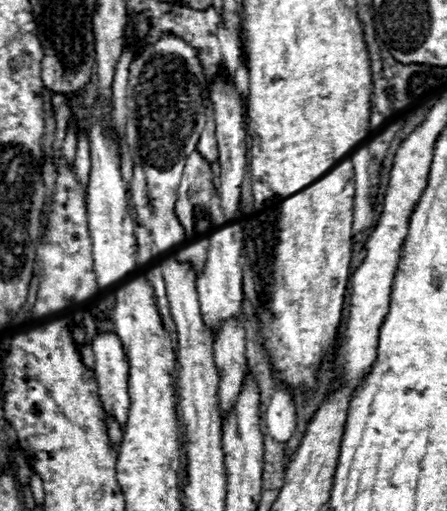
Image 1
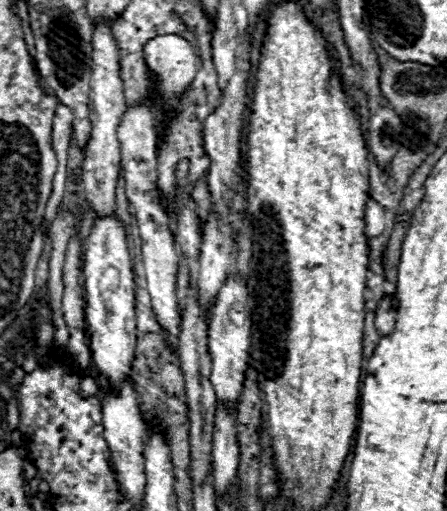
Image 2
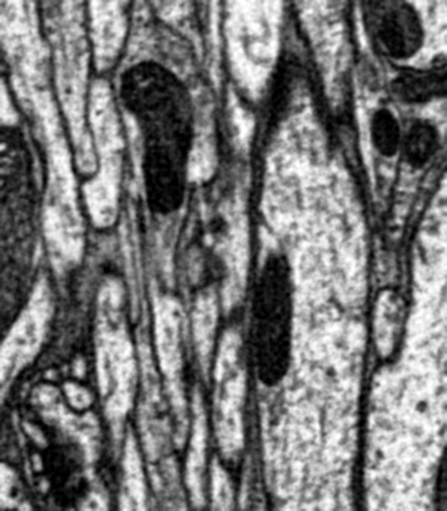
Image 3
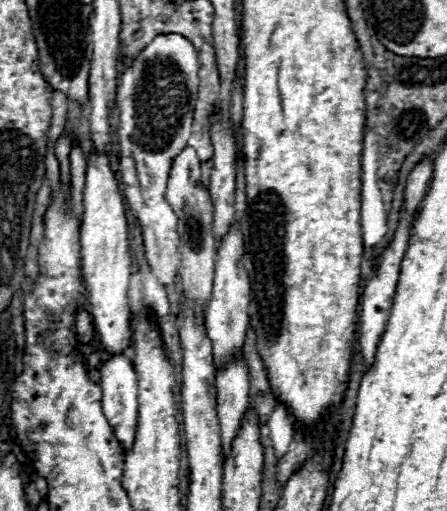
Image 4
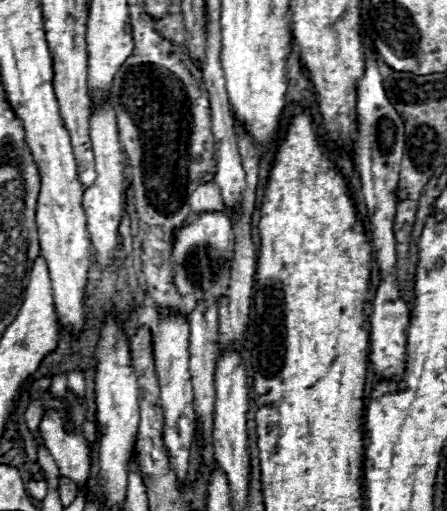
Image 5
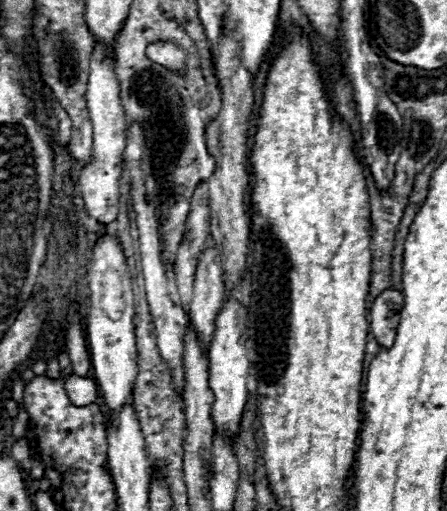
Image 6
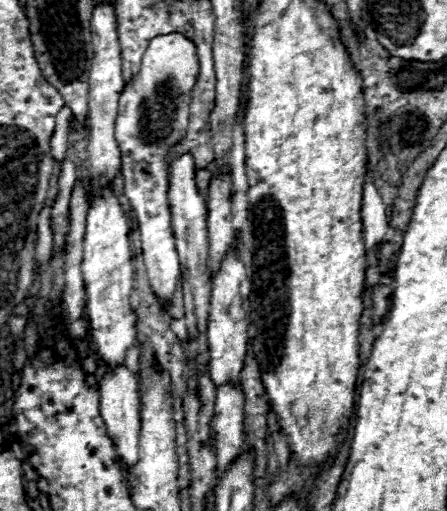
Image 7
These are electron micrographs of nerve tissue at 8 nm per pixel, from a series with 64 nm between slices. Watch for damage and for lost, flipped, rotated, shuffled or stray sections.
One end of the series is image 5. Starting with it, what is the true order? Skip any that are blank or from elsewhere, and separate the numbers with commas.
5, 3, 6, 2, 7, 4, 1

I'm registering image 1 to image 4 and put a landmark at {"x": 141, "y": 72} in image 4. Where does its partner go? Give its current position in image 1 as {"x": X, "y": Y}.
{"x": 146, "y": 80}

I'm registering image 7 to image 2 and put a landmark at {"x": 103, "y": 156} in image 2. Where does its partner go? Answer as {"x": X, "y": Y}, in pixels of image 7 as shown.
{"x": 103, "y": 156}

